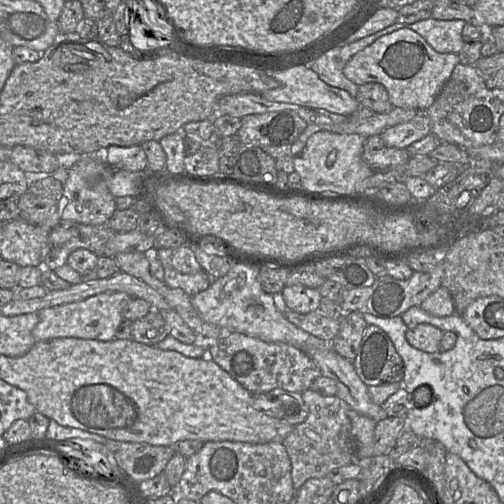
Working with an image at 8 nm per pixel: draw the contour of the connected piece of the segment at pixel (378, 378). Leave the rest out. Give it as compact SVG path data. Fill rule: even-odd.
M368 325L353 366L366 386L401 383L404 362L389 336L379 327Z

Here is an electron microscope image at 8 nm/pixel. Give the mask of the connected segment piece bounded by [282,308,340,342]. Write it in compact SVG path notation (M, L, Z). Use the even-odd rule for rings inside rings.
M288 308L282 314L298 328L326 342L331 342L340 328L340 320L325 316L319 309L301 314Z

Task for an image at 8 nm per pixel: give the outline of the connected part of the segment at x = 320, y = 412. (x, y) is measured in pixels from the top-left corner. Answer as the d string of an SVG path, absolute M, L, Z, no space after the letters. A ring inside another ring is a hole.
M311 389L302 392L302 399L308 408L308 416L281 442L291 461L291 478L296 491L308 479L328 476L333 470L355 461L349 405L338 396L322 396Z

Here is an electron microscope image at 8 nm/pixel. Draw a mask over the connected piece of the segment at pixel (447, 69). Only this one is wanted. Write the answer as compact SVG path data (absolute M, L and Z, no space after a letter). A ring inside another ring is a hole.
M401 28L386 34L355 54L345 65L344 75L358 86L377 82L382 84L394 107L426 111L433 105L437 96L450 79L453 69L459 64L458 54L439 53L417 32L409 28Z

